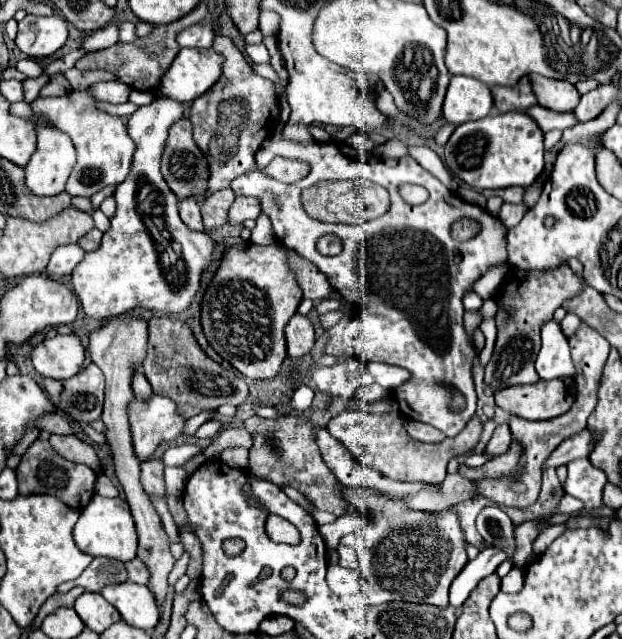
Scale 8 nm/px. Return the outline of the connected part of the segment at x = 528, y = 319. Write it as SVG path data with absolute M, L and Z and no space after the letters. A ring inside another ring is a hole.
M567 263L555 267L555 271L515 271L509 267L509 273L493 299L499 305L495 315L497 321L497 341L491 355L491 361L485 367L485 383L491 389L501 389L517 383L535 383L539 375L535 371L535 359L541 349L541 327L545 321L551 321L553 311L581 291L581 279L575 275Z

